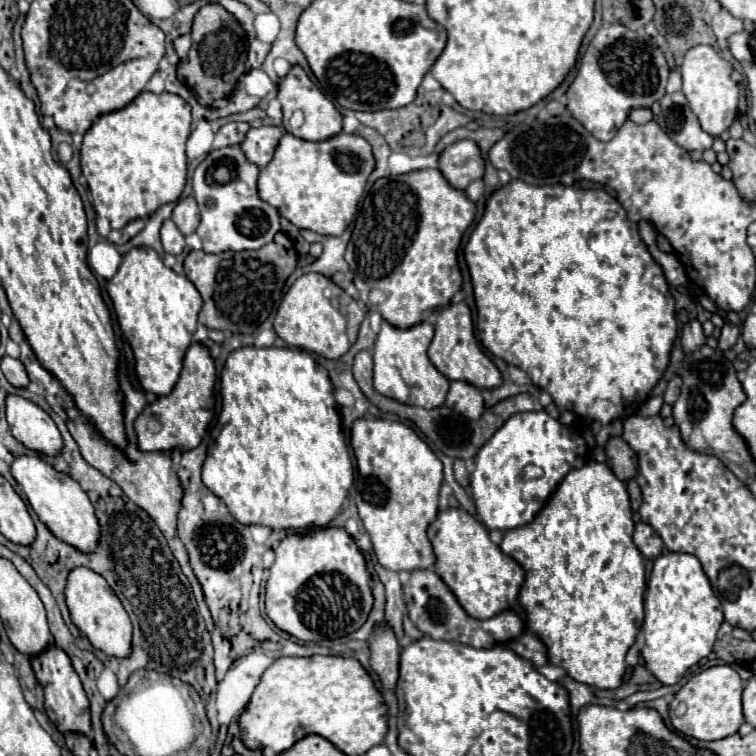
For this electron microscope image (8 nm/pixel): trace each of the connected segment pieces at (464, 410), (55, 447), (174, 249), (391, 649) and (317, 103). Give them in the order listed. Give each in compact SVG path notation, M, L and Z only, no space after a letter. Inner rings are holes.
M451 381L445 405L467 419L479 419L485 409L481 391L465 381Z
M11 393L5 399L5 411L13 437L21 441L27 449L41 451L45 455L59 453L61 449L59 429L39 405Z
M171 219L163 221L161 241L163 241L165 253L171 253L171 255L179 255L183 251L183 247L185 247L185 237L183 237L183 233L177 229L177 225Z
M379 625L373 631L373 639L369 641L371 651L371 669L377 673L383 689L393 691L399 677L399 643L389 625Z
M291 67L291 71L279 79L279 91L277 91L277 101L281 103L283 109L283 125L285 129L301 139L307 141L323 141L329 139L331 135L341 131L341 113L335 109L335 105L313 85L313 81L307 77L307 73L301 67ZM293 113L301 113L303 121L299 125L291 125L291 117Z

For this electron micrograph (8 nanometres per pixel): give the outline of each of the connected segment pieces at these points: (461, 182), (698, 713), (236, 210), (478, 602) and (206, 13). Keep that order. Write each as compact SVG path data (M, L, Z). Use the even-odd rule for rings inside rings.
M469 139L455 141L439 155L439 171L451 187L463 191L471 181L481 179L485 165L477 143Z
M715 665L693 675L669 703L669 717L673 729L685 737L693 737L699 741L725 739L727 735L737 733L739 725L743 723L741 691L743 681L739 673L729 665Z
M239 145L211 151L193 173L193 195L201 209L197 235L203 241L203 251L255 251L273 241L281 231L279 213L257 195L259 167L249 163Z
M463 509L441 511L427 527L427 535L435 553L435 573L451 589L467 615L489 619L517 601L517 593L523 583L521 565L491 543L489 531L473 515Z
M205 5L197 11L191 29L191 51L185 61L179 65L179 75L183 77L185 85L197 93L197 101L201 105L209 105L213 99L225 97L239 77L245 73L247 61L247 47L245 47L245 31L241 25L229 15L221 5Z

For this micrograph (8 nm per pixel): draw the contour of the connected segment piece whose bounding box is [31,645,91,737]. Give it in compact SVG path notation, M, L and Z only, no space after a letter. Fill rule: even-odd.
M49 647L45 653L39 657L33 657L31 661L33 671L37 675L37 681L43 685L47 691L47 717L49 721L61 731L61 733L79 733L89 737L91 735L91 715L89 715L89 699L83 691L83 685L79 683L79 675L75 675L71 667L71 659L59 649L59 647Z

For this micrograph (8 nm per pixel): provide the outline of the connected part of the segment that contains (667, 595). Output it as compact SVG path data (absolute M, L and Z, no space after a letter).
M665 551L653 563L644 594L644 620L641 626L645 667L663 683L675 685L699 659L713 651L715 635L723 623L721 603L695 555Z

